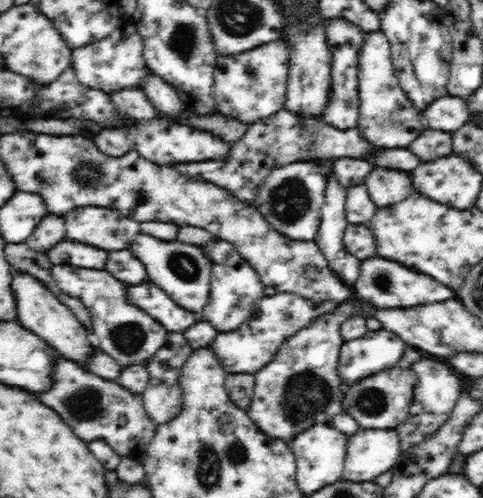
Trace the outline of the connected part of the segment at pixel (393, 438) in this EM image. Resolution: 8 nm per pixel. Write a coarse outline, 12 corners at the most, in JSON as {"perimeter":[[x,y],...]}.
{"perimeter":[[358,429],[342,480],[370,482],[396,467],[396,429]]}

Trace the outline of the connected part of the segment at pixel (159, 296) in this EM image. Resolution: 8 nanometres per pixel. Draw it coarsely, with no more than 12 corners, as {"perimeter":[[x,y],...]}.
{"perimeter":[[151,281],[131,285],[128,297],[164,325],[186,332],[202,316],[172,300]]}

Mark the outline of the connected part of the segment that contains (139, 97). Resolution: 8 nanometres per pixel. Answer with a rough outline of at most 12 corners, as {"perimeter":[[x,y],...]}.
{"perimeter":[[142,89],[110,93],[117,112],[134,122],[158,110]]}

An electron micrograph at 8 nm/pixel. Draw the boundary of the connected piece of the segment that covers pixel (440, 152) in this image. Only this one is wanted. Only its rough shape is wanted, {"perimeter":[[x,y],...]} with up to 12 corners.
{"perimeter":[[426,126],[407,146],[423,163],[454,153],[449,132]]}

